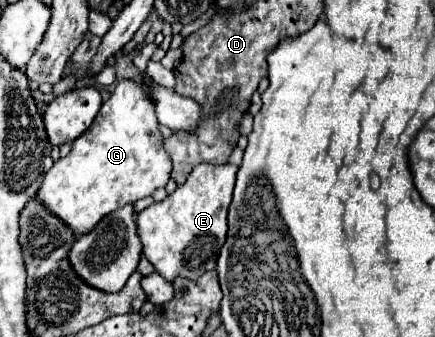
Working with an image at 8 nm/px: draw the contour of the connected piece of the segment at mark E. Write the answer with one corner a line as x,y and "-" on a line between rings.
199,164
183,186
137,216
137,236
143,246
141,254
165,280
173,282
177,276
197,280
203,272
215,268
219,250
225,244
227,208
231,204
235,174
237,166
233,164

